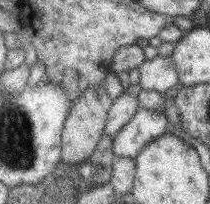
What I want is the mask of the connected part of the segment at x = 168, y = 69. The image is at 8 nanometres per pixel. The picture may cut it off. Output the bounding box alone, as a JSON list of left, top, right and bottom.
[139,56,179,99]

